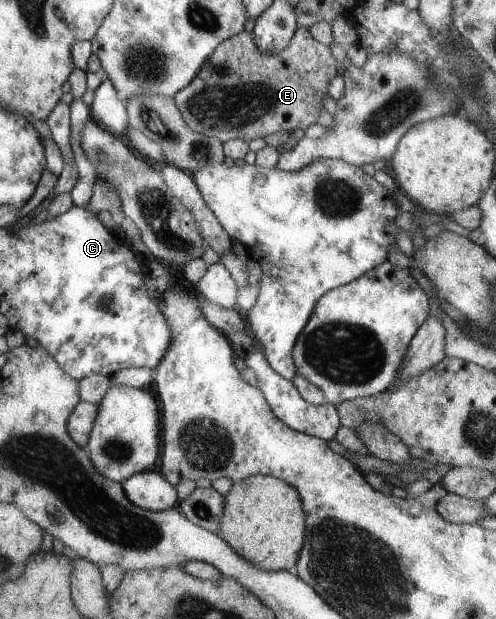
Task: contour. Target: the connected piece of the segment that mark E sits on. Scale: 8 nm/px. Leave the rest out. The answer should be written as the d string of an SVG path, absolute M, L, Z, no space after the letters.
M298 26L288 45L278 53L260 51L253 33L242 30L219 43L202 64L196 77L173 98L187 127L193 132L219 139L222 143L233 139L249 143L277 131L306 131L310 125L317 123L320 111L326 110L322 101L330 97L328 87L336 77L338 68L330 46L317 41L309 28Z

